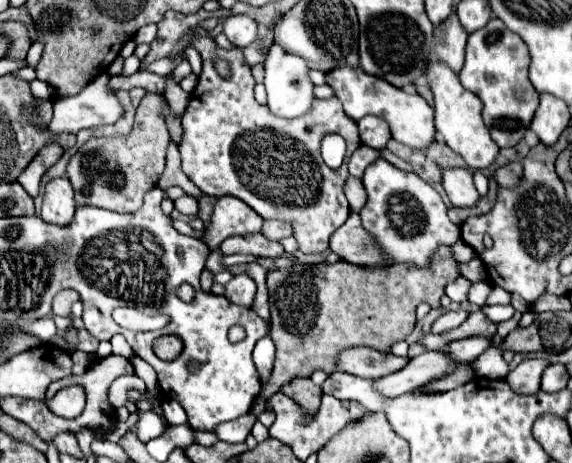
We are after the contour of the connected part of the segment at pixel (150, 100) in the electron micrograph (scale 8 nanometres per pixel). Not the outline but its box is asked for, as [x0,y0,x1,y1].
[68,93,170,213]

